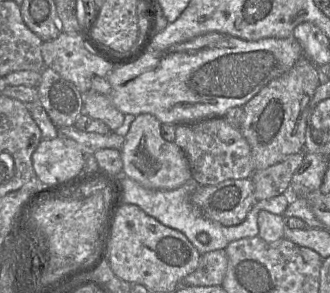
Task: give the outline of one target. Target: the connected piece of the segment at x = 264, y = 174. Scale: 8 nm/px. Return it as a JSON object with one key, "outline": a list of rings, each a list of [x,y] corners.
{"outline":[[[305,151],[292,154],[265,169],[255,170],[251,176],[256,201],[269,199],[287,191],[294,173],[301,166]]]}

